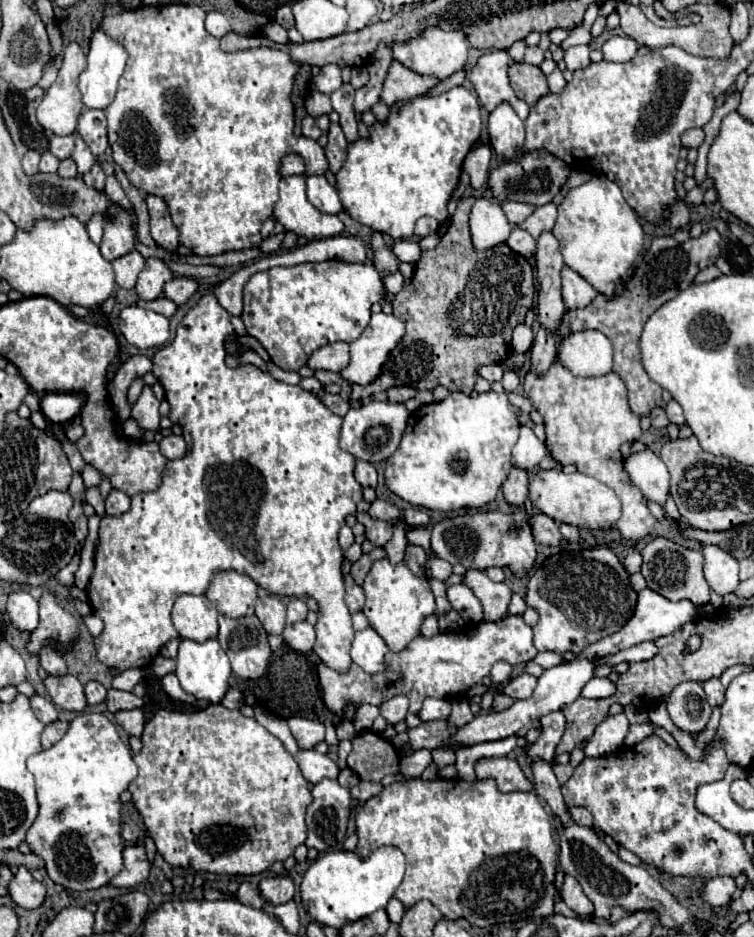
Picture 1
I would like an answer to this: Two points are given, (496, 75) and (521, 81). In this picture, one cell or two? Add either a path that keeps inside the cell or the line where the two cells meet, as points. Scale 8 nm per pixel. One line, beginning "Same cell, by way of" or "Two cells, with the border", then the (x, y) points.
Two cells, with the border (511, 61), (511, 64), (509, 65), (507, 71), (511, 87), (514, 89), (516, 96), (520, 100), (526, 102), (526, 104), (528, 104), (529, 107)

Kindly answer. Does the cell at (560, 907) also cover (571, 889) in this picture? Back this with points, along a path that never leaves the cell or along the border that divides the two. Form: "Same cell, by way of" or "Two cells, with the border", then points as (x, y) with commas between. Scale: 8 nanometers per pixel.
Two cells, with the border (560, 894), (562, 896), (562, 900), (564, 900), (564, 902), (574, 912), (576, 912), (577, 915), (592, 916)

